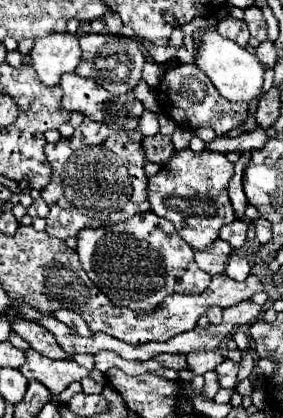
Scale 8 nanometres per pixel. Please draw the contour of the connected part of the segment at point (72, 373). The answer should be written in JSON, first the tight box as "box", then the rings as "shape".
{"box":[21,349,105,395],"shape":[[[27,349],[27,361],[21,367],[21,373],[27,379],[41,381],[53,395],[65,391],[73,381],[81,381],[83,377],[91,377],[97,383],[105,383],[105,375],[99,371],[87,371],[85,367],[77,365],[75,361],[53,361],[43,357],[41,353]]]}

